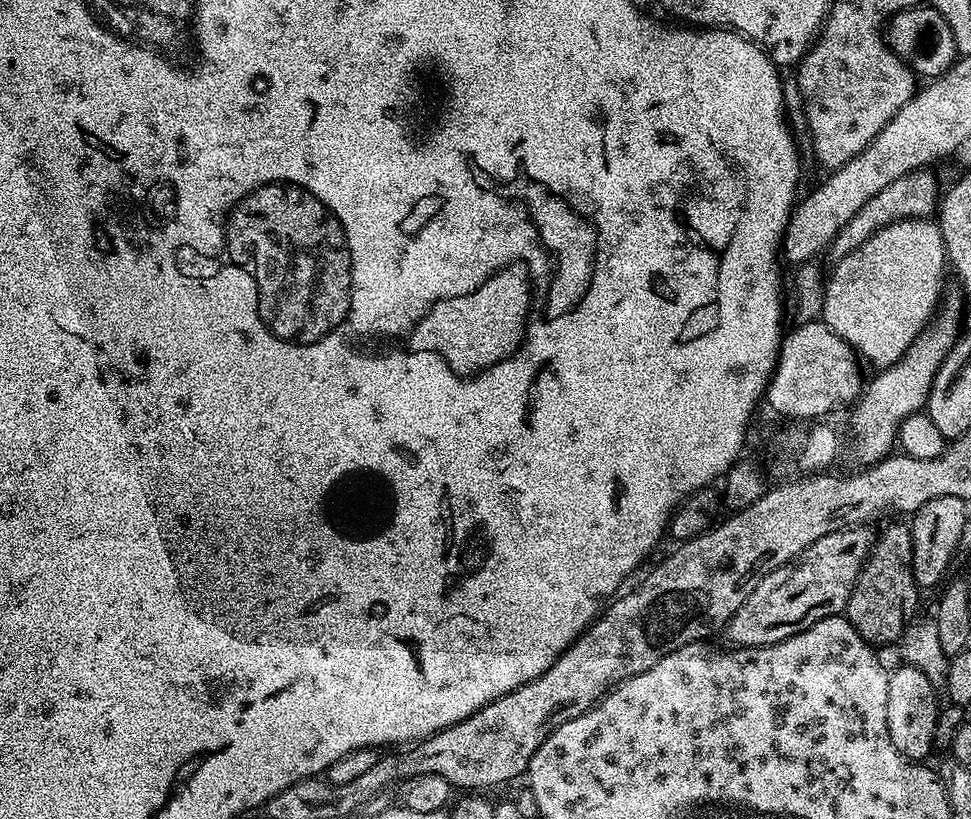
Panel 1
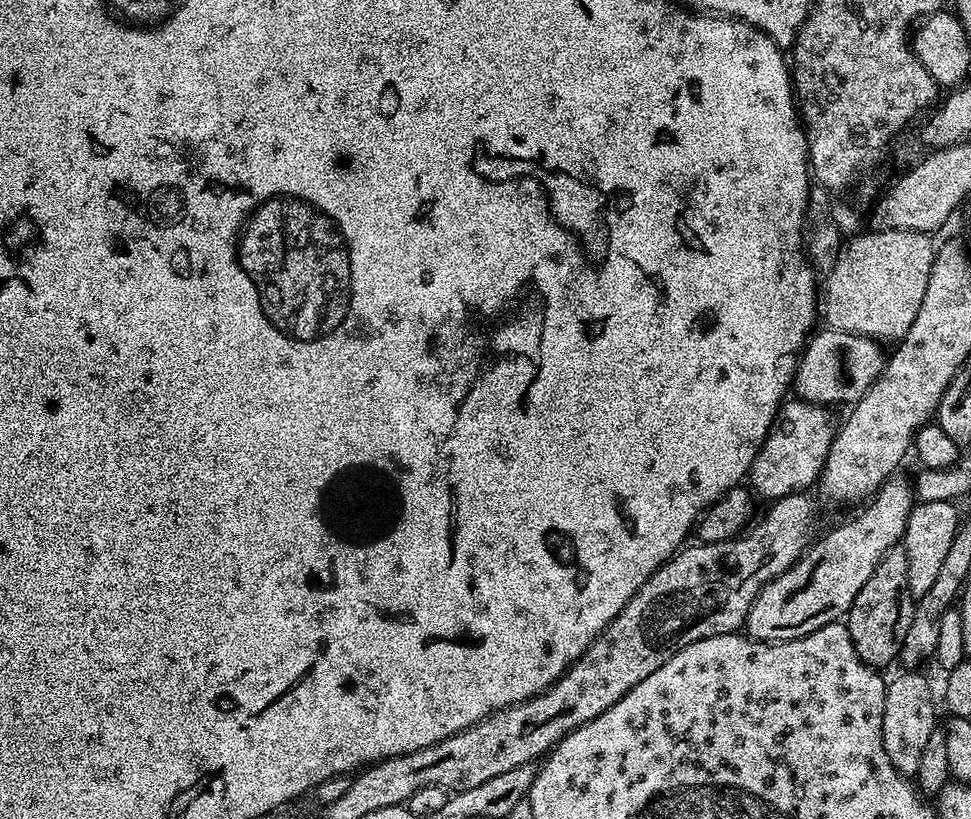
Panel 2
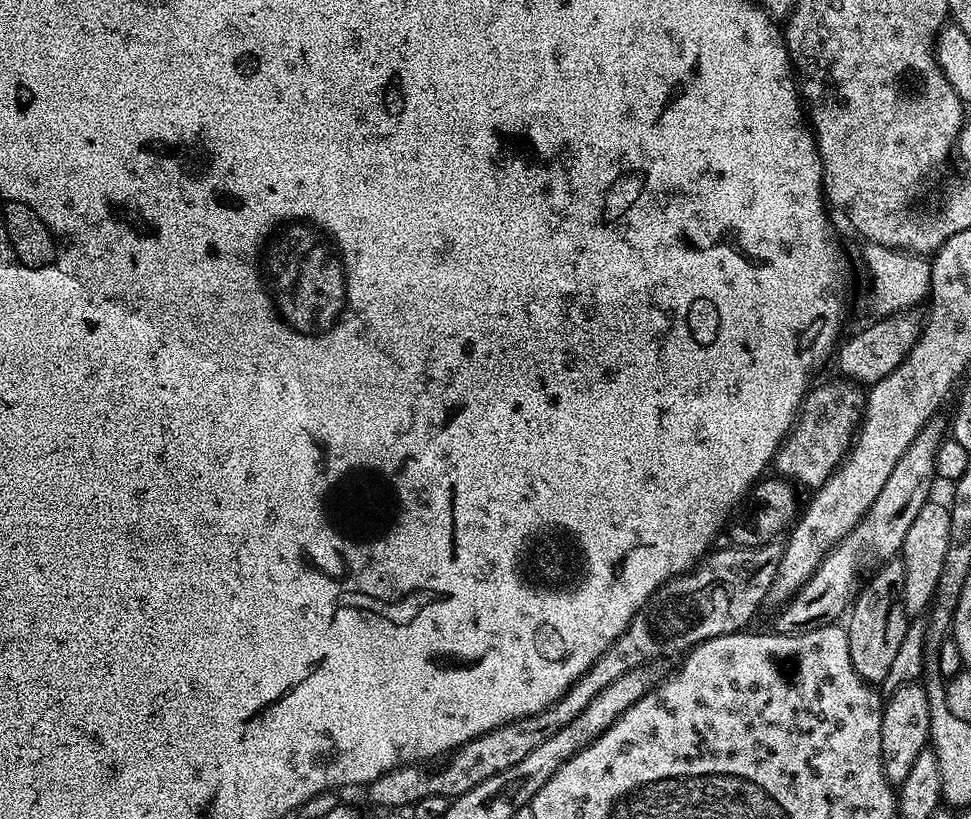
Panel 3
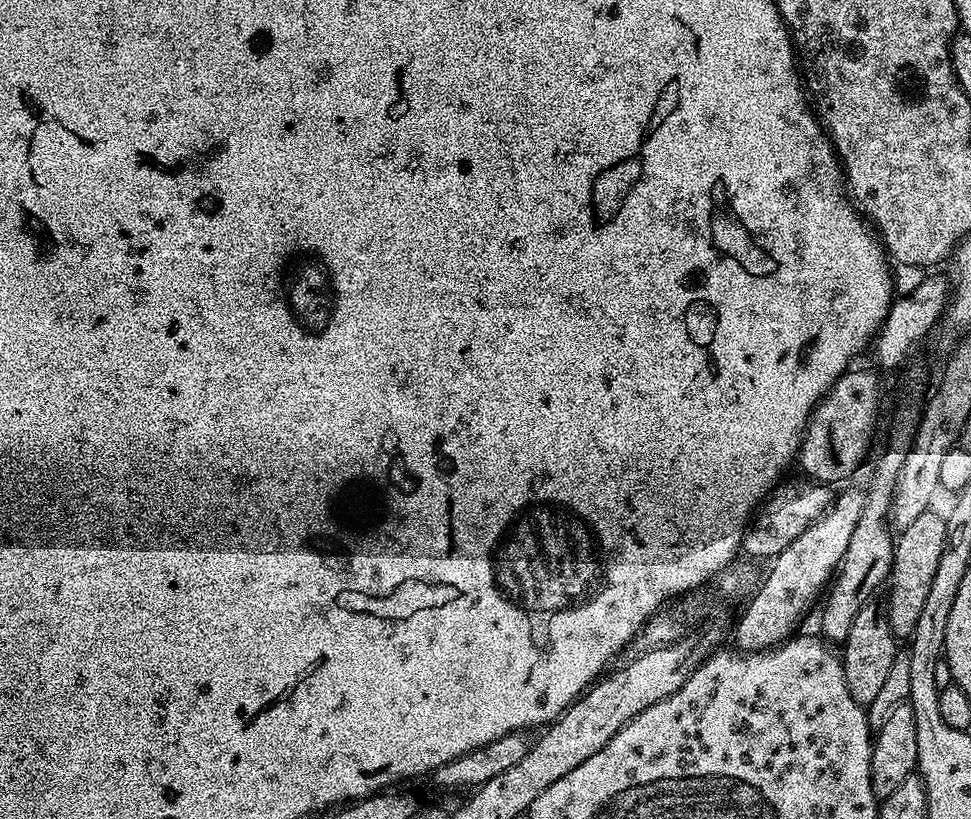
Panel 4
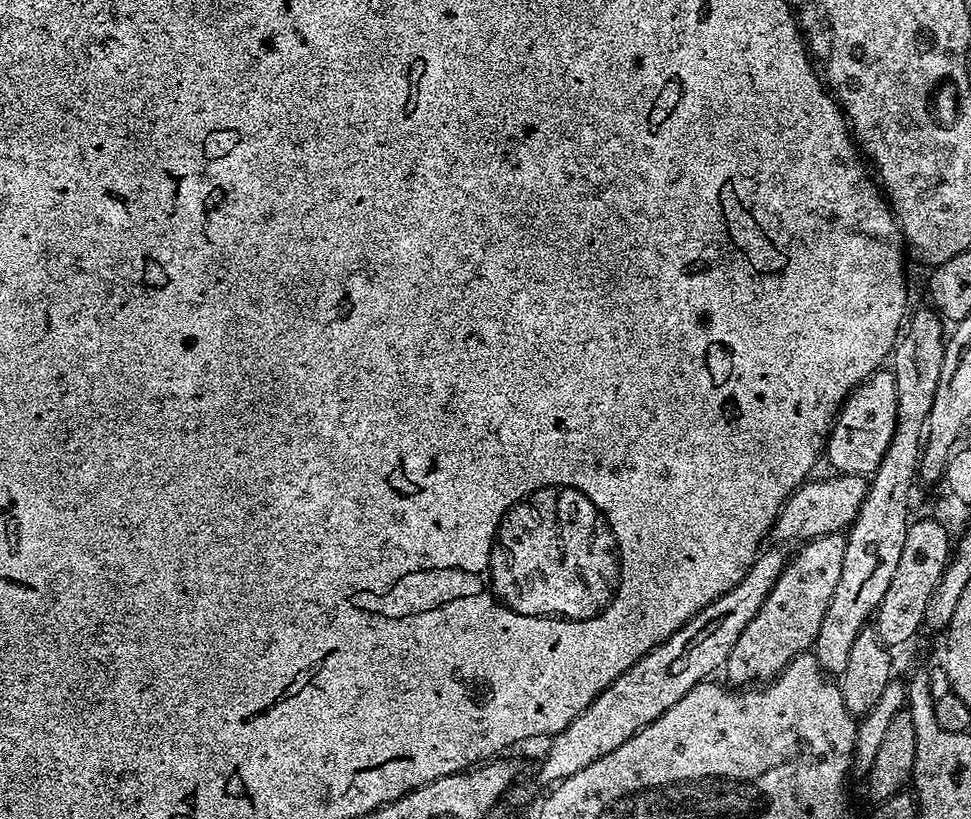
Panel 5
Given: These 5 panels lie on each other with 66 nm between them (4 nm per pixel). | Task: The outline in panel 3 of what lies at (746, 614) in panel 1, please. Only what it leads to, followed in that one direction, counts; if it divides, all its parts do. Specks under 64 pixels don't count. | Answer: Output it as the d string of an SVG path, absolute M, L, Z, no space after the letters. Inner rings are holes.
M933 418L926 426L922 426L914 442L910 442L906 454L898 458L890 478L886 478L886 486L882 486L878 498L874 498L870 510L861 518L858 526L854 526L854 530L850 530L846 538L838 541L824 555L824 561L816 567L812 577L783 605L780 611L784 612L776 616L775 631L781 634L807 632L809 628L839 621L849 611L864 568L871 569L877 562L893 559L903 549L906 534L914 523L914 518L918 518L922 508L929 504L931 496L928 495L932 492L932 483L937 483L938 480L936 455L945 439L946 424L940 418Z

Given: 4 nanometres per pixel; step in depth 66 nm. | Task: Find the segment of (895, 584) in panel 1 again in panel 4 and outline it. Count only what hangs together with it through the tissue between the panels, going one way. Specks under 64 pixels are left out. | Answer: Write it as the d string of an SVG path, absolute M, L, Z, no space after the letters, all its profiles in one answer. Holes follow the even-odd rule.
M869 602L858 610L854 618L854 626L850 626L850 634L842 641L842 659L846 686L850 686L850 694L862 705L869 706L881 693L882 686L889 677L890 668L898 662L896 656L898 637L892 631L892 623L888 621L887 611L876 602Z

